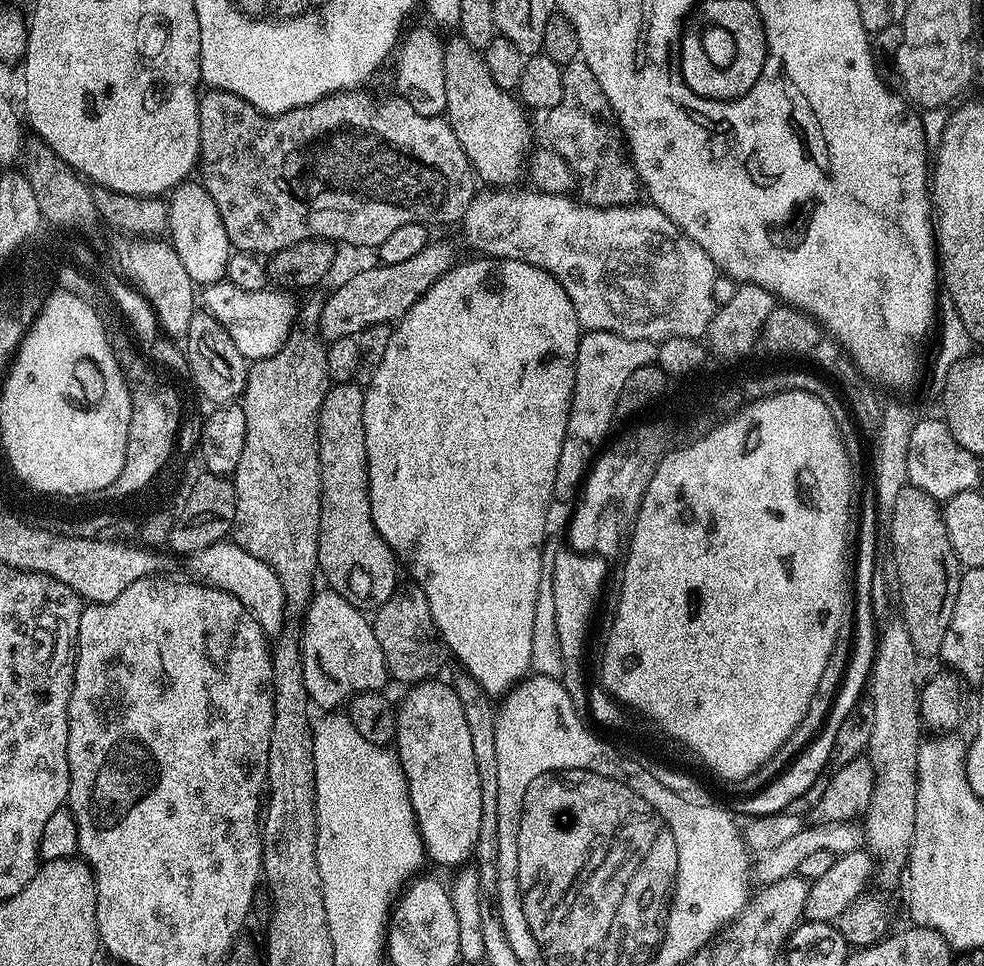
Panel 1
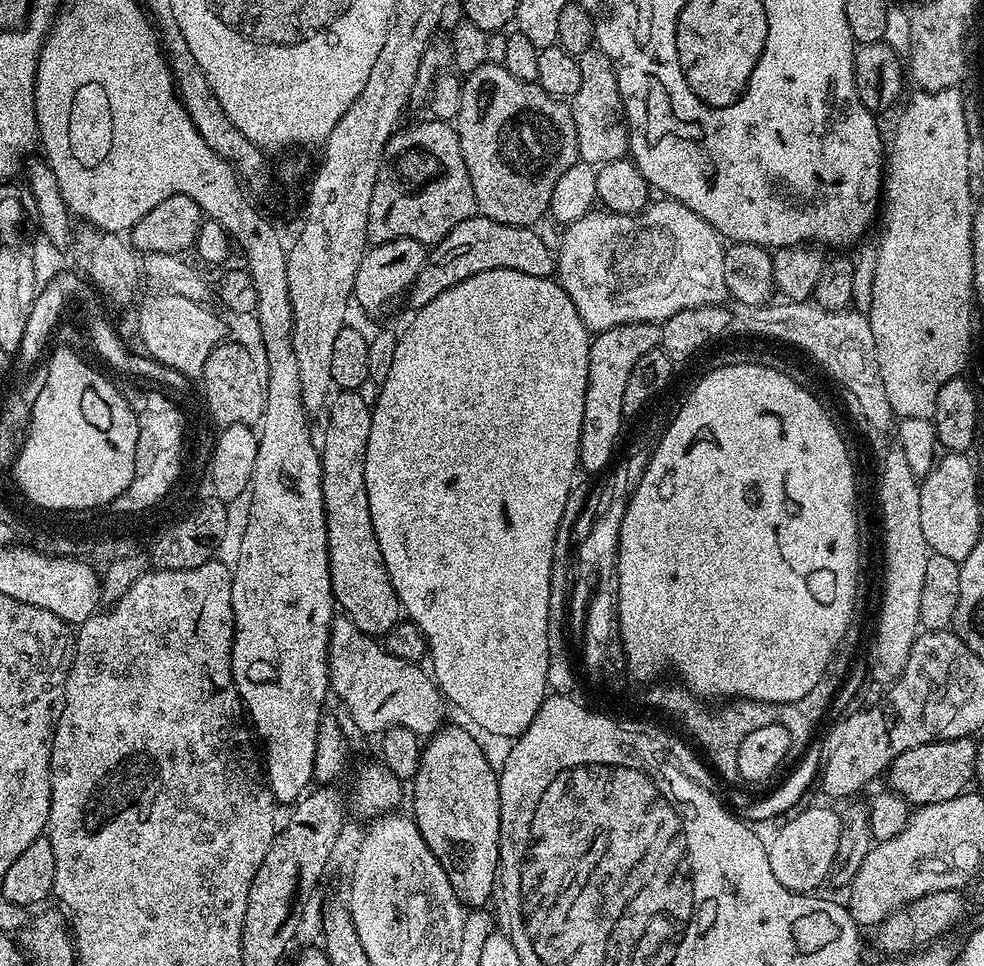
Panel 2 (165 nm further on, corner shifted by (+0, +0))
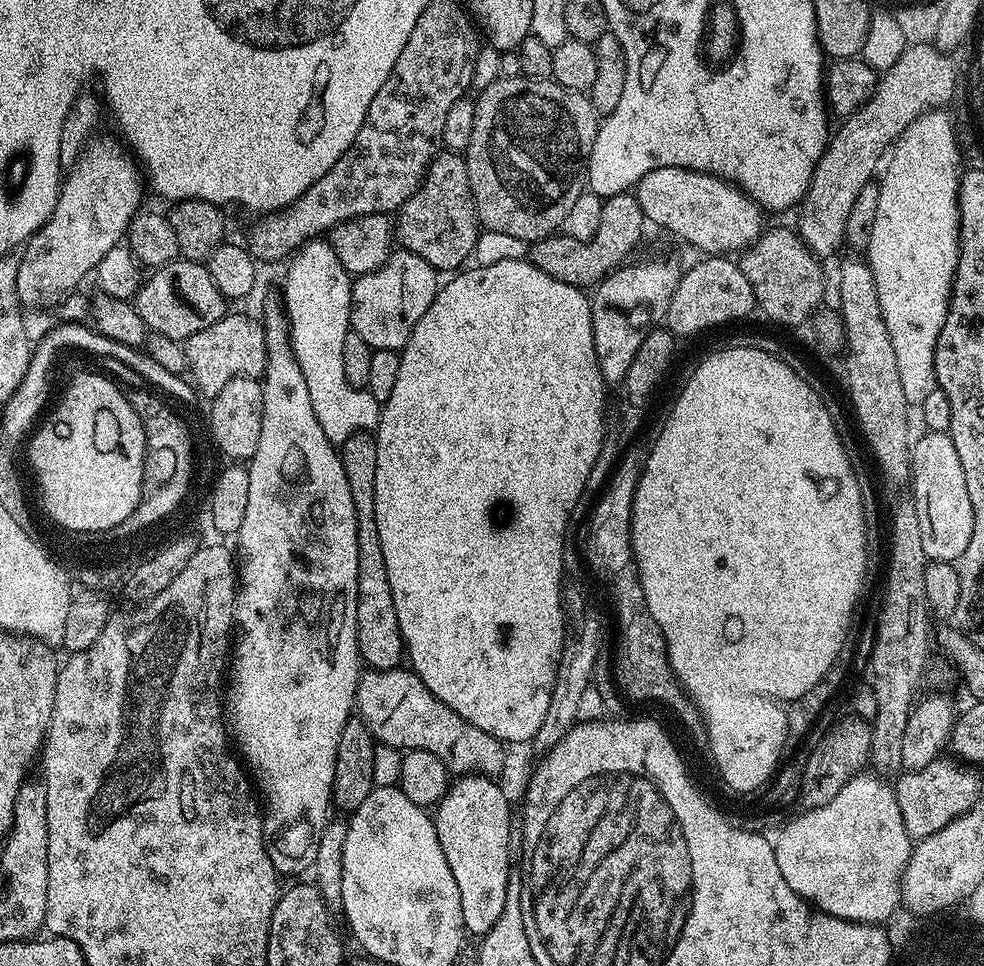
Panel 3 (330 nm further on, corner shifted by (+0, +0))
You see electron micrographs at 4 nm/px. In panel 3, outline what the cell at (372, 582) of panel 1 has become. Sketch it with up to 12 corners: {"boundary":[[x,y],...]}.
{"boundary":[[372,432],[339,449],[358,522],[360,659],[379,673],[406,656],[374,510]]}

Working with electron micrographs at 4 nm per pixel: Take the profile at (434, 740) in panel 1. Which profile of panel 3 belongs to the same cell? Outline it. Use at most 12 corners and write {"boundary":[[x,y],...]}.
{"boundary":[[490,776],[434,808],[465,933],[502,918],[514,812]]}

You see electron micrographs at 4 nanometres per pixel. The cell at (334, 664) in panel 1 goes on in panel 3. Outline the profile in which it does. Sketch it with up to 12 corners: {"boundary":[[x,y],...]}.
{"boundary":[[408,668],[361,673],[355,709],[384,746],[453,777],[499,777],[501,740]]}

